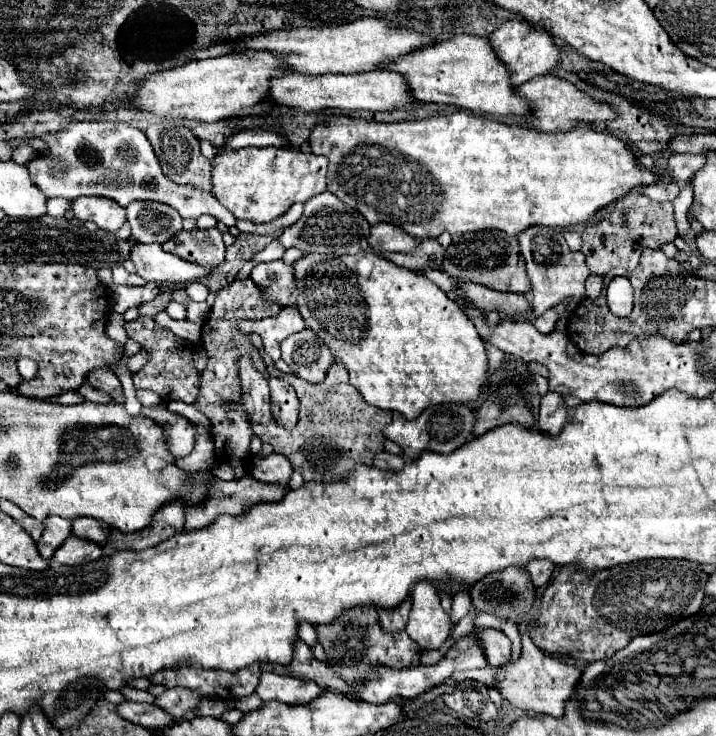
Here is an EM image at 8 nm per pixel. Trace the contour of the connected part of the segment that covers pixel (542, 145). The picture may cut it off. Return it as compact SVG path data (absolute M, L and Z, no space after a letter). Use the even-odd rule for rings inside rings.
M453 112L449 116L435 116L435 118L427 118L427 120L417 120L417 122L367 122L363 118L349 118L349 116L329 116L329 120L325 124L319 124L313 128L311 136L309 136L309 146L315 154L323 154L329 158L329 172L327 172L327 190L333 192L339 200L343 200L347 206L355 208L357 212L361 212L367 222L371 226L381 224L381 222L389 222L395 226L401 226L407 234L411 234L413 238L425 240L425 238L437 238L441 232L449 232L449 234L463 234L463 232L477 232L477 230L501 230L505 234L515 236L517 232L525 230L527 226L533 224L543 224L543 226L551 226L551 228L567 228L579 222L587 222L599 208L607 206L609 202L621 198L627 190L635 188L635 186L645 186L645 184L653 184L659 180L657 174L637 168L635 158L631 154L631 150L627 148L627 144L623 140L619 140L617 136L611 134L603 134L603 132L595 132L589 126L577 126L571 132L537 132L535 128L529 126L519 126L519 124L503 124L503 122L495 122L489 120L485 116L475 116L469 112Z

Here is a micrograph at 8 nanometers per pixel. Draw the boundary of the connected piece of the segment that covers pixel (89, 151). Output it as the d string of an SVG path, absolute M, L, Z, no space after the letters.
M75 122L63 132L51 134L47 138L47 146L47 156L39 156L27 164L33 184L47 198L61 196L75 200L79 196L107 196L119 206L127 206L133 200L155 200L173 206L181 214L181 218L199 218L201 214L211 214L225 226L235 224L235 216L223 204L219 204L213 192L199 190L193 184L181 186L171 178L165 178L147 136L135 126L109 126L109 122Z

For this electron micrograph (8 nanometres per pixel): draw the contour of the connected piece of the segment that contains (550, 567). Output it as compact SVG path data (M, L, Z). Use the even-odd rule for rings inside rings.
M537 560L533 562L531 566L527 566L529 574L531 574L531 580L537 588L545 588L555 572L555 564L553 562L547 562L547 560Z

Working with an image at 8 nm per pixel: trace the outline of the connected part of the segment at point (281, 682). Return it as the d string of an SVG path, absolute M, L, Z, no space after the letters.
M263 672L257 686L257 696L263 702L277 700L285 704L307 704L313 698L317 698L321 692L323 690L317 688L315 682L291 676L279 676L273 672Z

